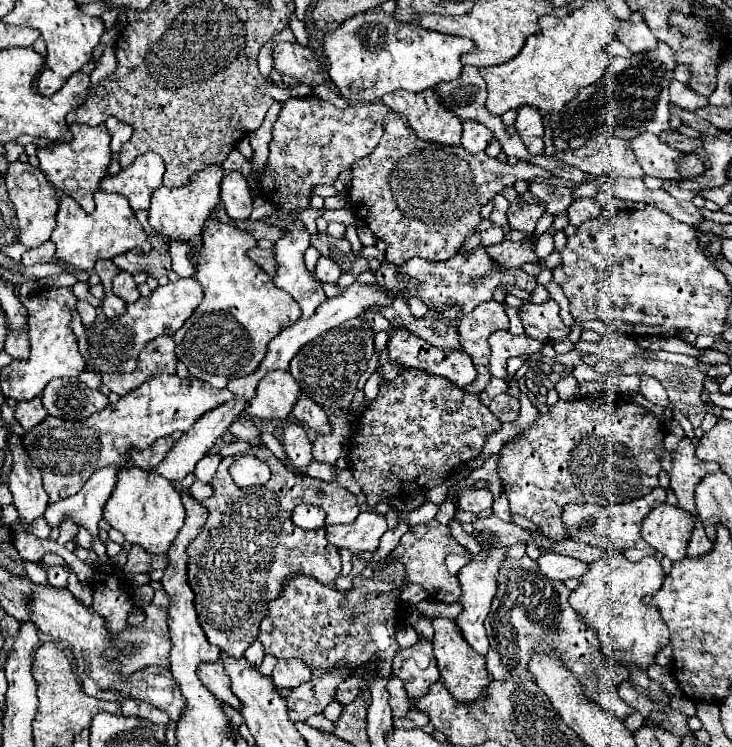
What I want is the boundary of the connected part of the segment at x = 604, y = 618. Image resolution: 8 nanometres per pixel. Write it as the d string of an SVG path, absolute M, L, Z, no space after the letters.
M610 550L606 558L590 564L588 574L582 576L576 590L570 594L570 606L578 610L578 616L594 628L602 654L608 664L648 668L654 664L656 654L670 642L668 626L660 620L658 610L644 604L644 596L656 594L662 588L664 572L654 556L632 564L618 550Z

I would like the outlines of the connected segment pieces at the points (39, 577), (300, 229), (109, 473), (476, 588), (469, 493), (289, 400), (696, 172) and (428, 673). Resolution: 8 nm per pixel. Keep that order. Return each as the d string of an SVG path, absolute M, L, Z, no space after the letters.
M22 559L22 565L28 577L36 584L46 585L48 584L47 574L45 569L40 564L30 562Z
M266 216L264 222L270 224L270 226L280 228L280 230L284 230L284 236L274 242L276 274L272 276L272 280L276 282L278 288L286 290L286 292L300 304L302 318L308 318L308 316L314 314L314 310L326 300L326 294L324 294L324 290L322 290L322 284L308 272L308 268L306 268L306 264L304 264L304 252L306 252L306 248L310 246L310 232L306 230L306 224L302 224L300 220L286 222L286 220L280 220L278 216Z
M124 462L122 466L112 464L112 466L104 466L104 468L96 470L78 494L64 498L56 504L50 504L44 512L44 520L52 528L56 528L68 516L74 524L86 528L92 534L92 538L96 538L104 504L108 502L114 486L118 482L120 470L124 470L126 466L128 466L128 462Z
M492 548L488 550L488 558L486 560L472 560L468 562L460 572L458 572L458 580L462 586L462 596L458 600L458 604L462 606L462 612L454 618L462 638L478 652L478 654L486 654L488 650L488 636L486 636L486 628L484 628L484 618L490 612L490 600L496 594L496 578L500 572L502 562L506 560L506 550L508 548Z
M468 488L460 494L458 506L472 514L488 510L492 508L492 492L488 488Z
M272 370L260 380L256 388L256 396L246 404L244 412L248 416L256 416L262 420L286 420L300 396L302 396L302 388L288 370Z
M684 154L682 156L682 178L680 180L692 178L692 176L700 176L700 174L704 174L702 162L694 154Z
M418 640L418 644L400 650L394 656L392 674L404 682L404 690L410 700L424 696L428 688L440 680L436 658L432 656L432 642Z

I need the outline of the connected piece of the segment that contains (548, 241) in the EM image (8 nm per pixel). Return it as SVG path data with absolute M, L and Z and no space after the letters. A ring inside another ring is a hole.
M544 232L544 234L538 238L538 242L534 244L534 252L536 252L536 256L538 256L540 260L546 260L546 258L550 256L550 252L552 252L552 250L554 250L552 234Z

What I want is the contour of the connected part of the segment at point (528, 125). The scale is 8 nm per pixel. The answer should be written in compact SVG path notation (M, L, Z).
M532 106L520 108L514 126L530 154L544 154L544 142L542 142L544 124L542 124L542 114L538 110L534 110Z

